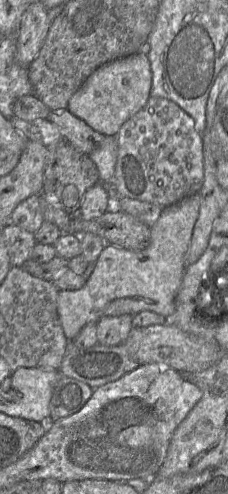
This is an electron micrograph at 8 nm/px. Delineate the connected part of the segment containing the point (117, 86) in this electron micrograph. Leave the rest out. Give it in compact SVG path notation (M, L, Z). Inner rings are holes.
M132 54L98 67L72 95L67 109L93 130L115 136L121 126L148 102L151 86L152 71L147 55Z

